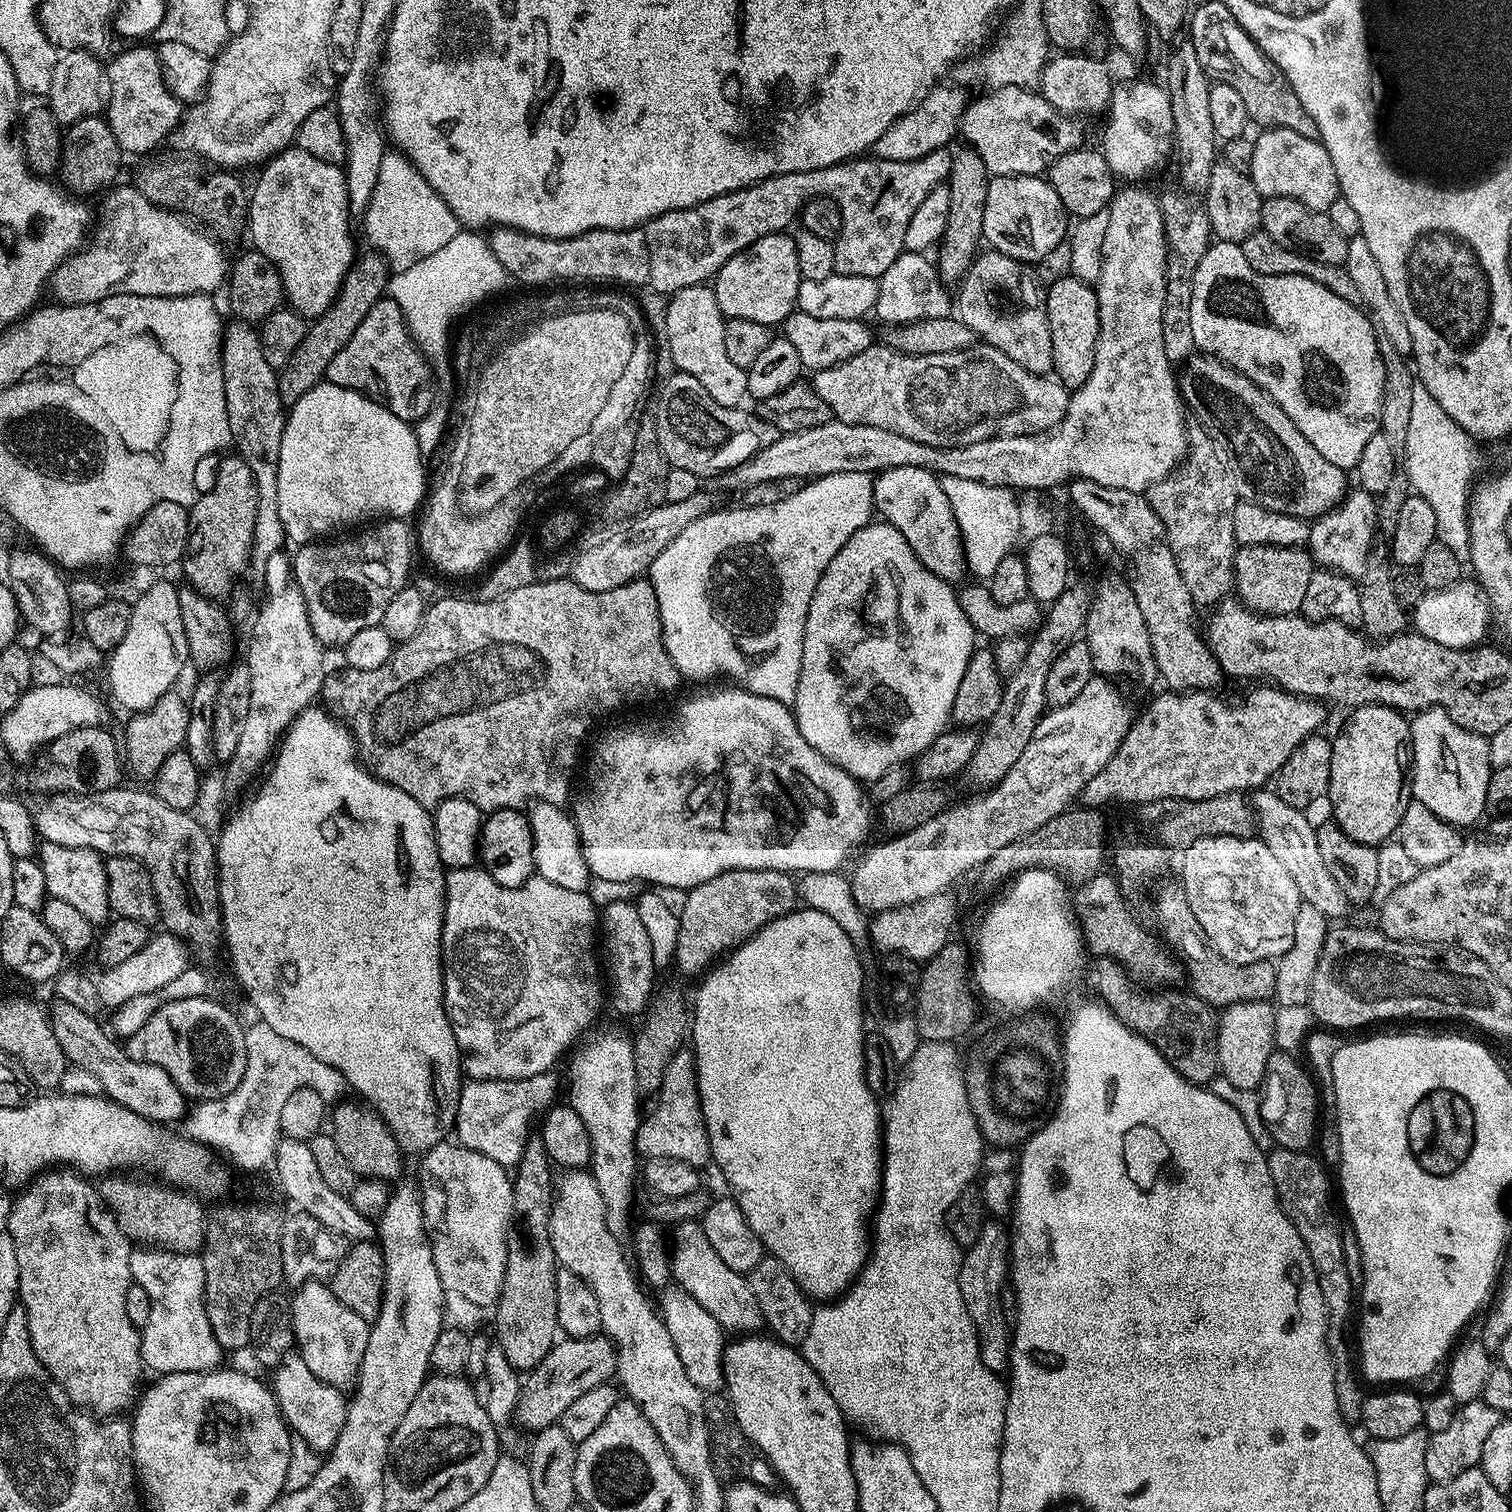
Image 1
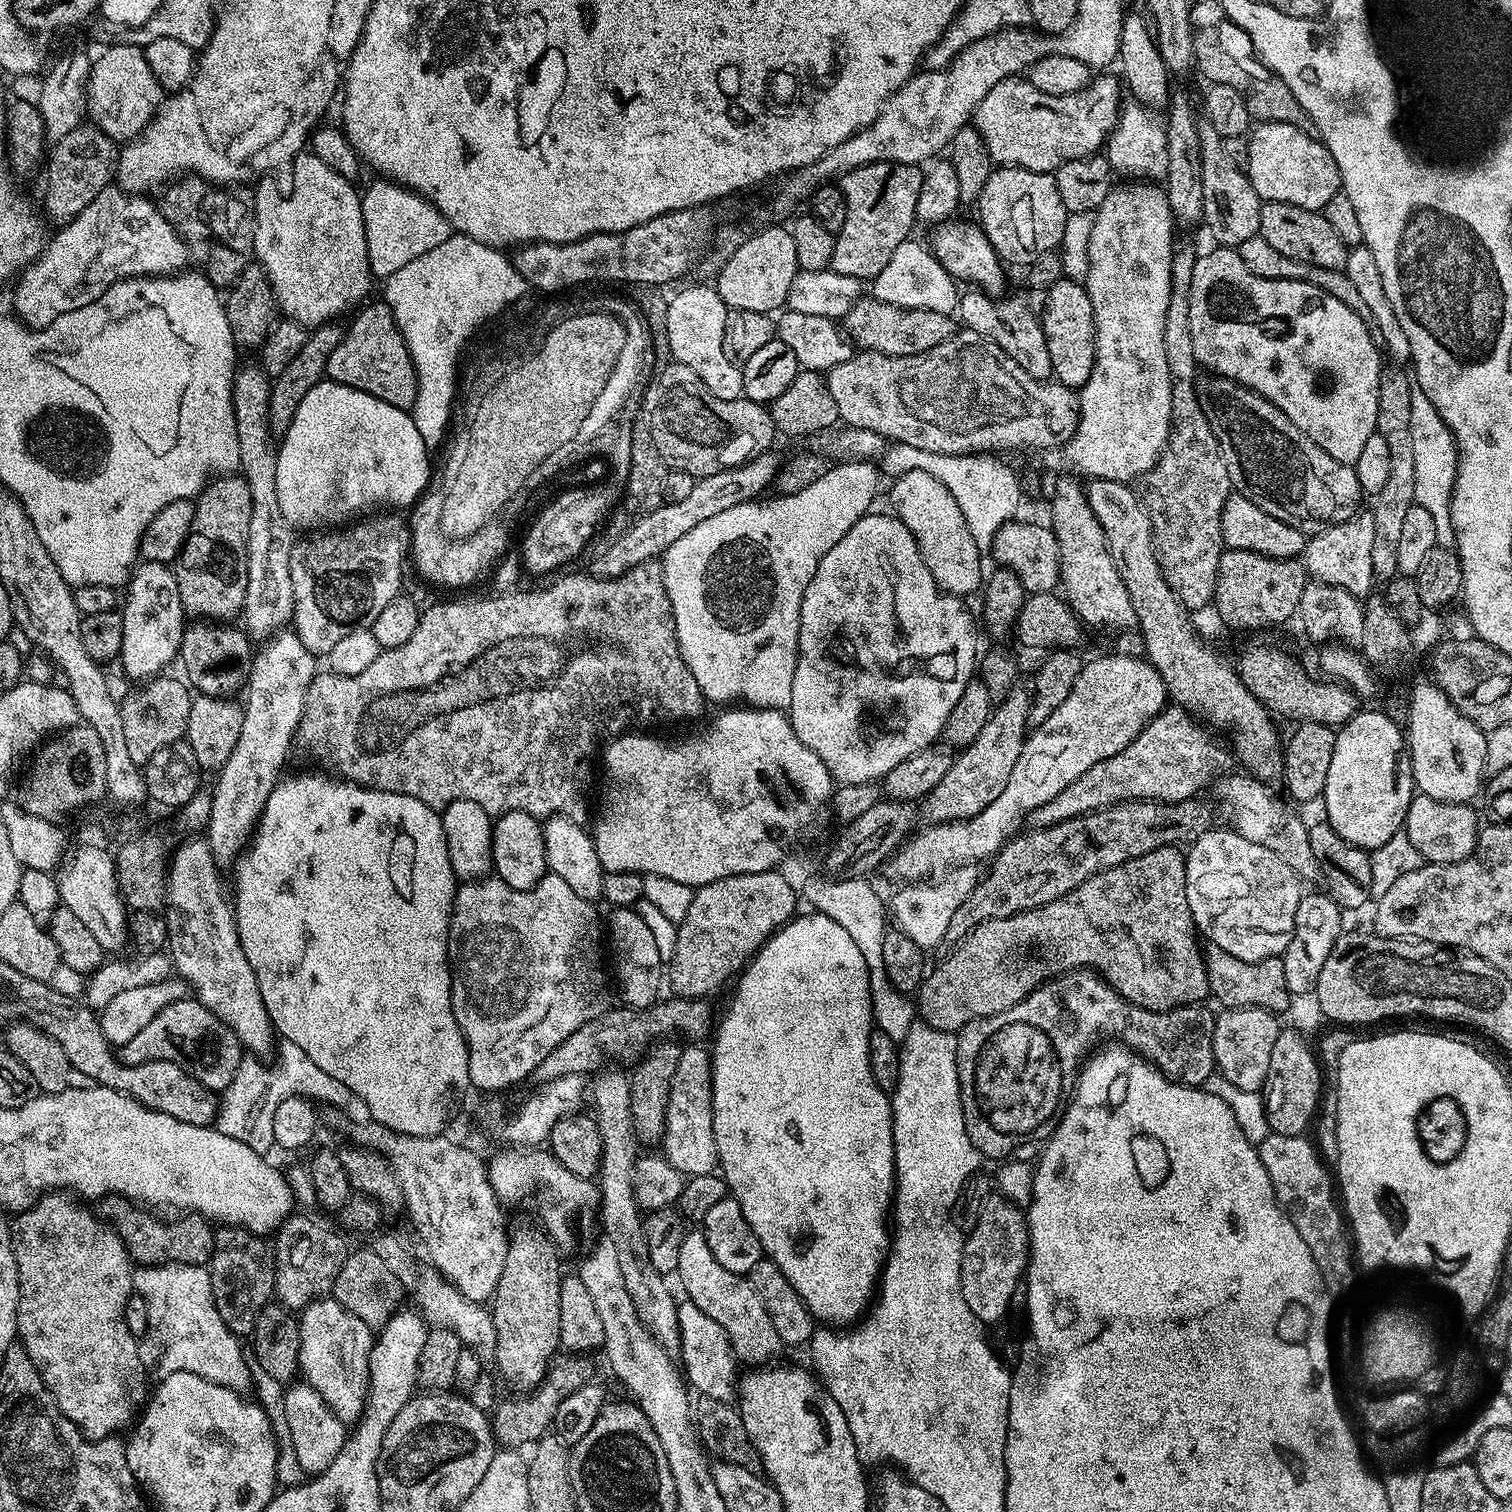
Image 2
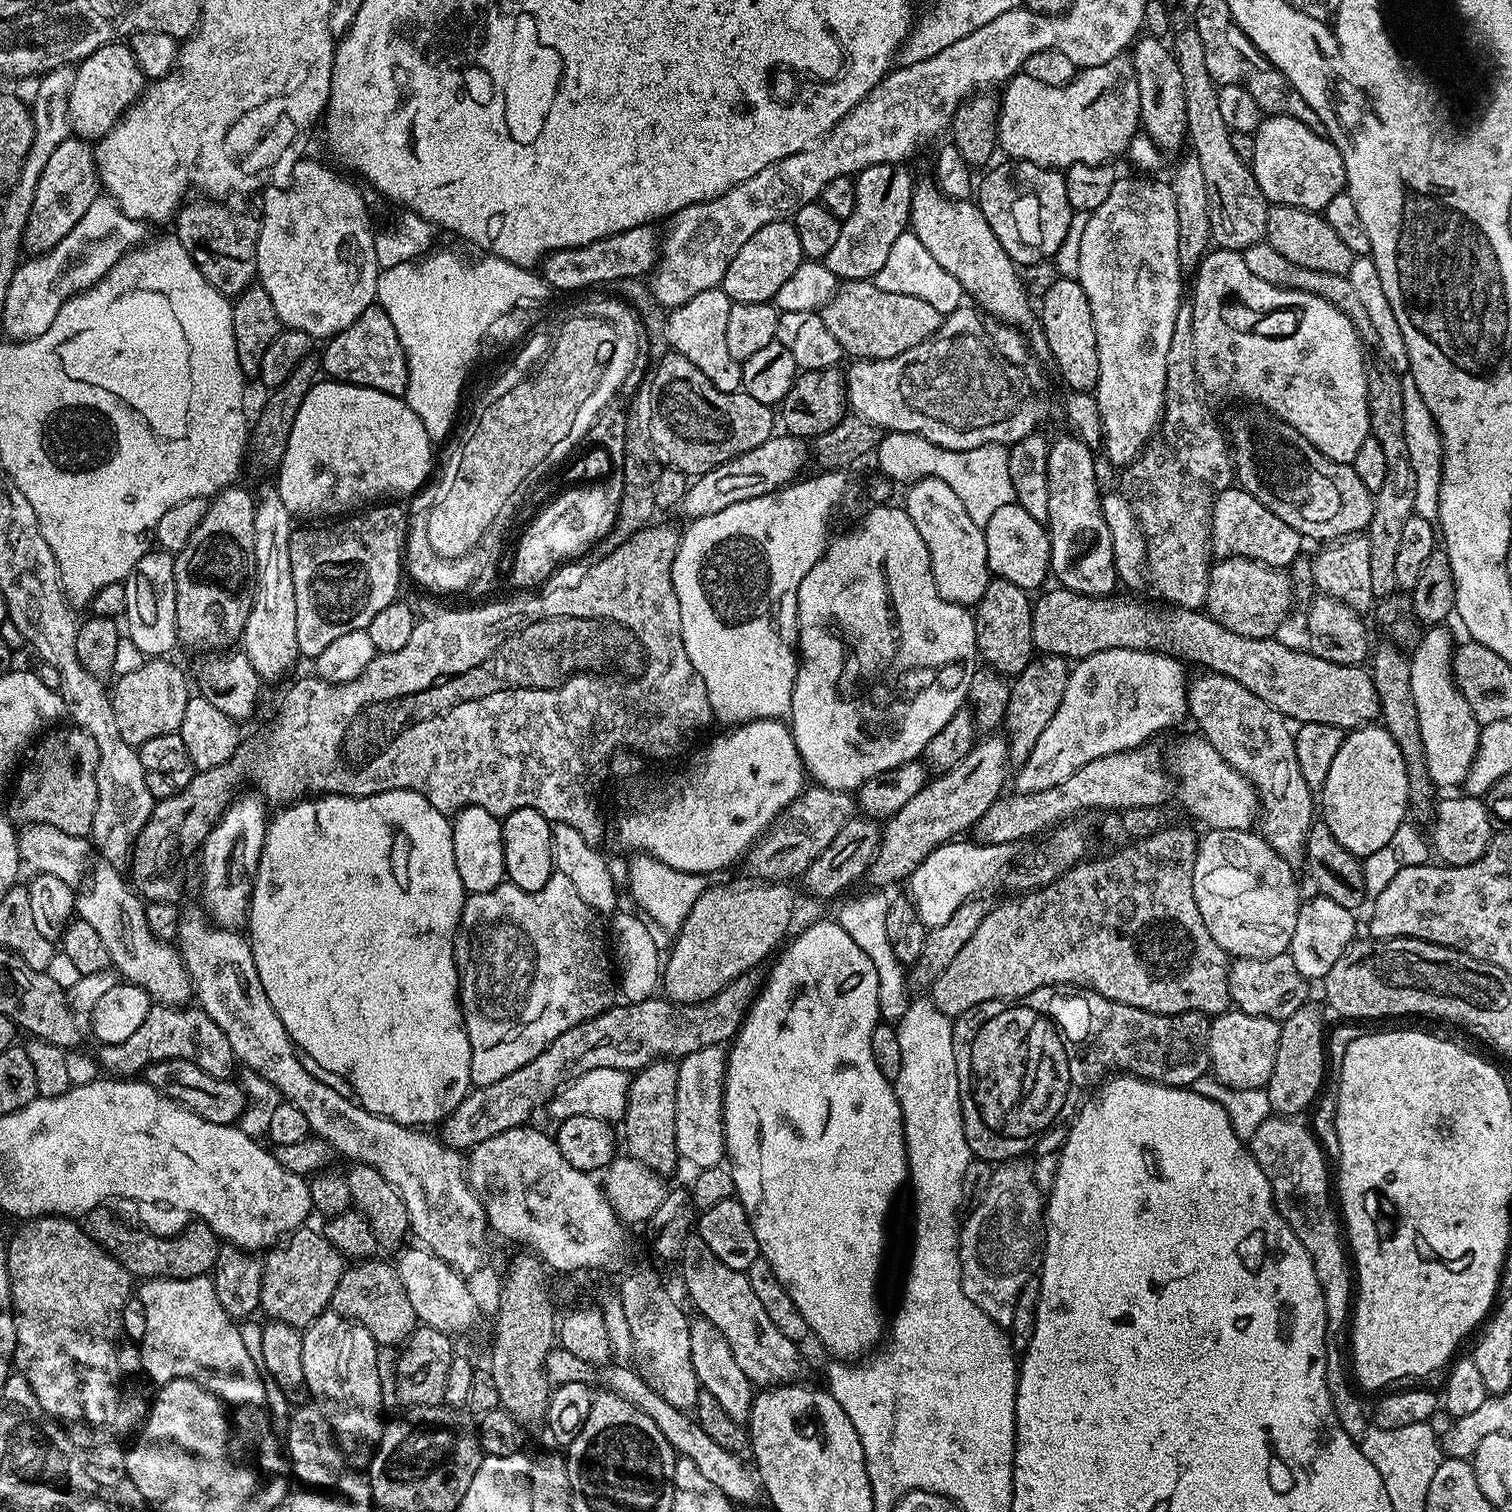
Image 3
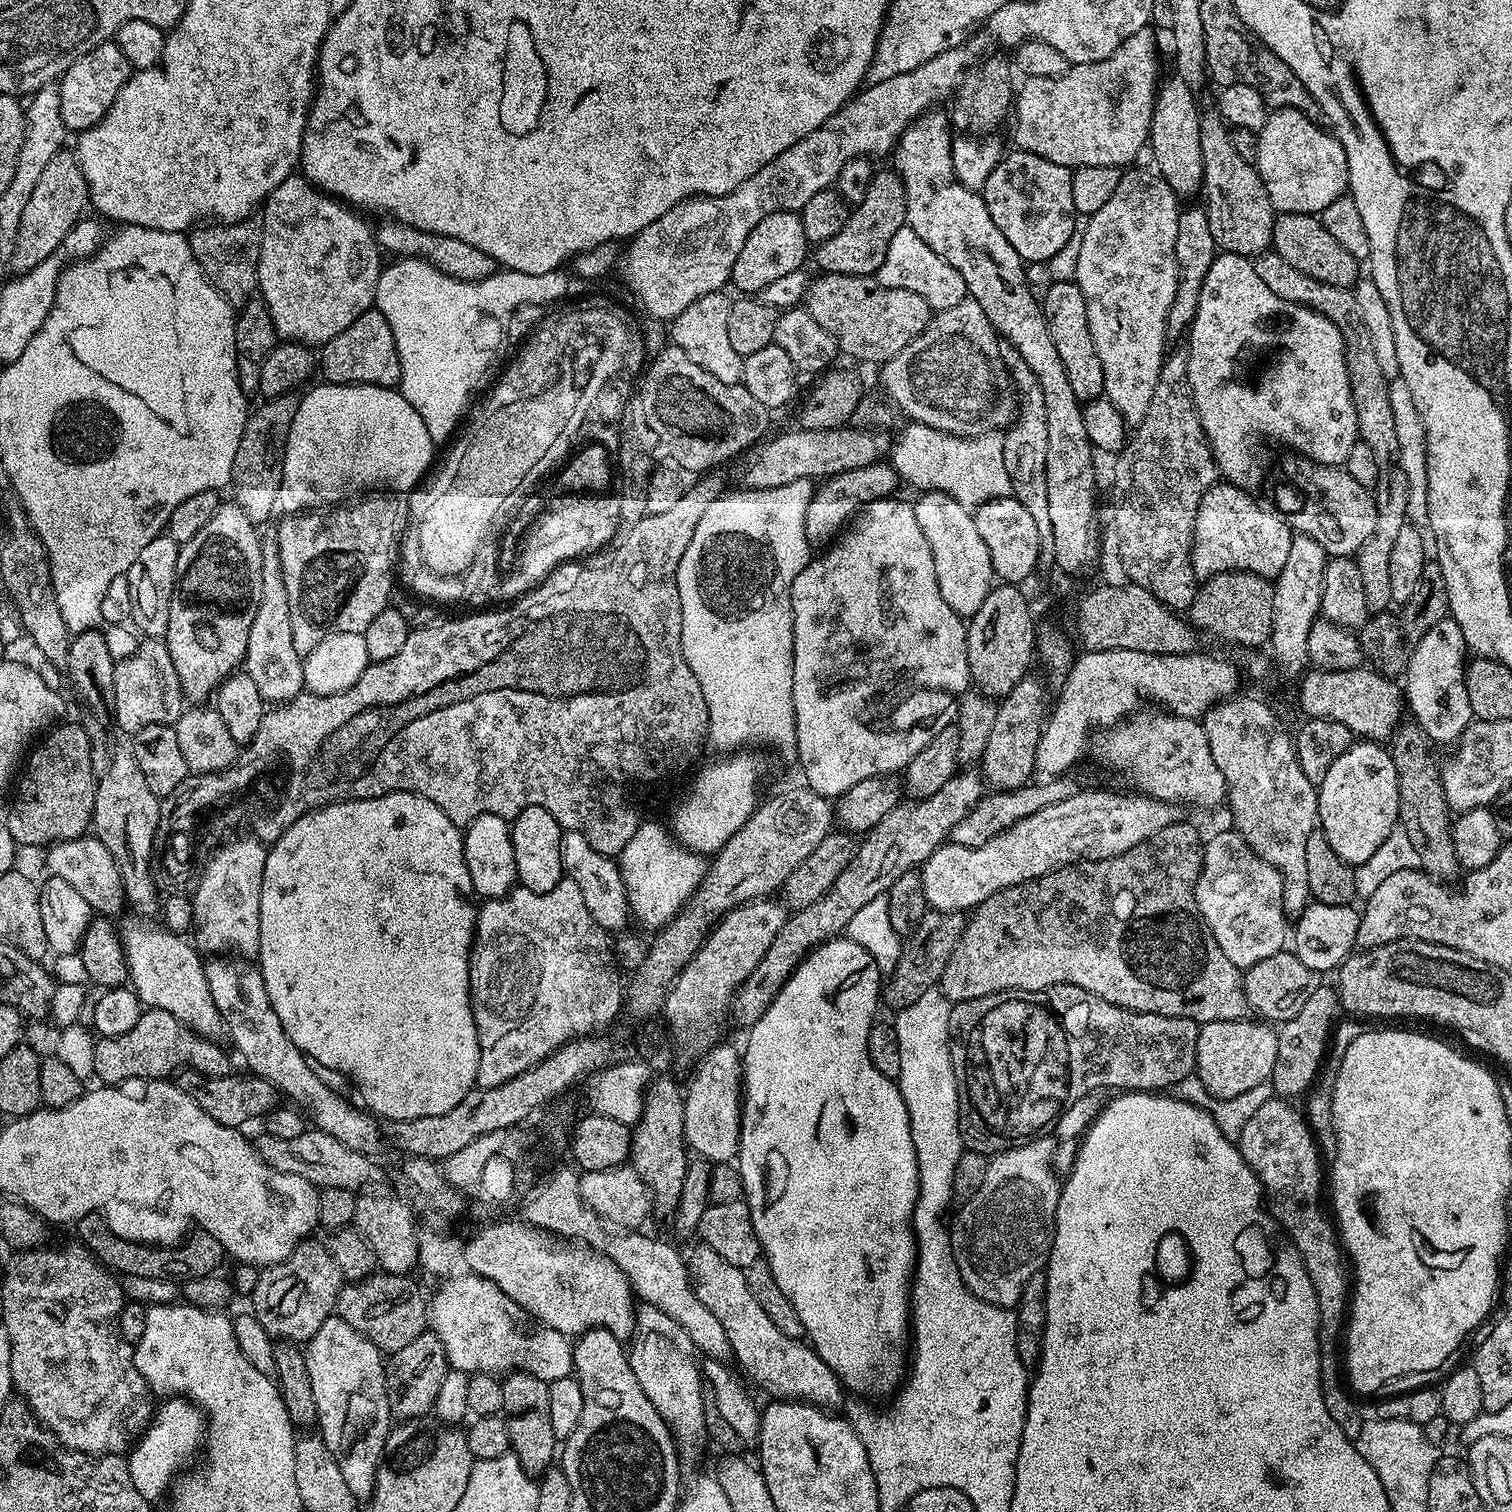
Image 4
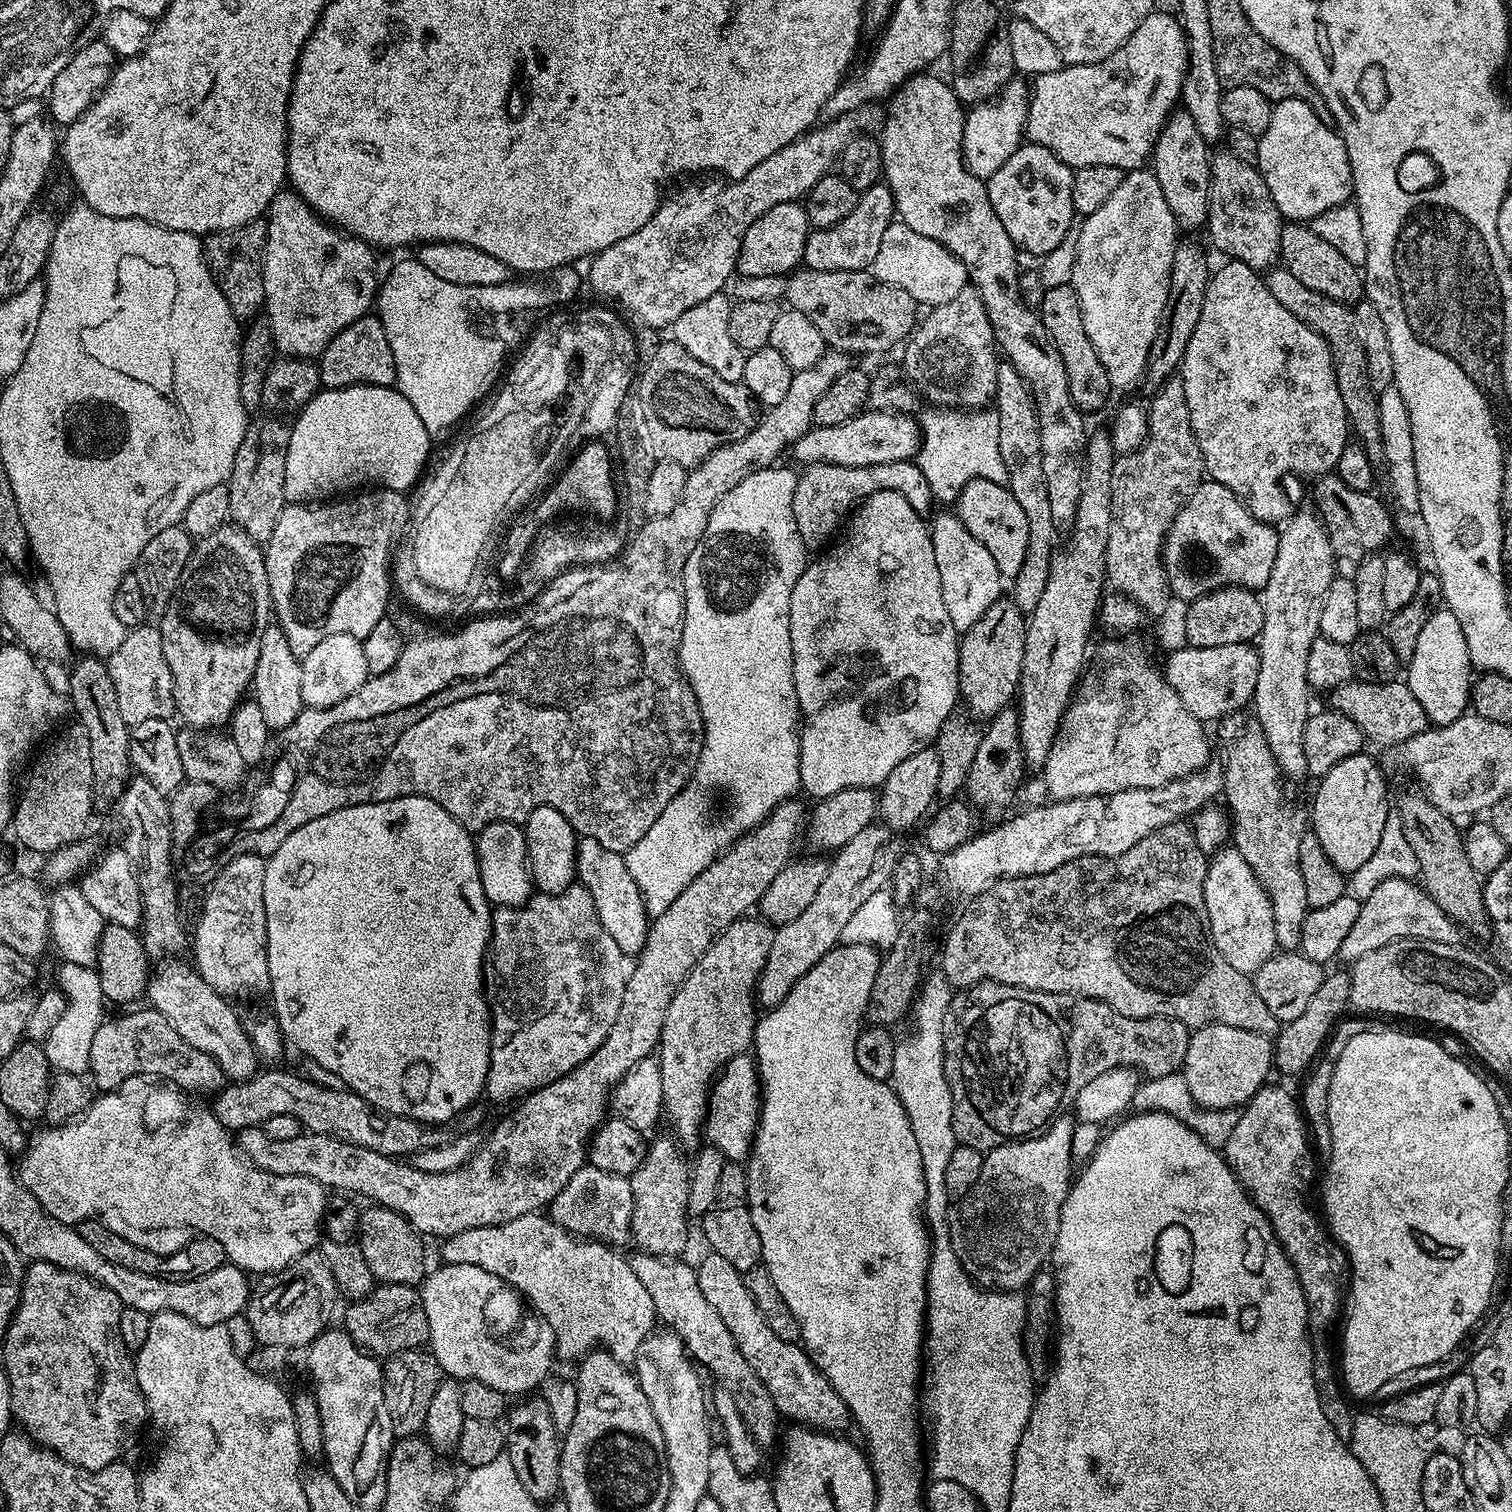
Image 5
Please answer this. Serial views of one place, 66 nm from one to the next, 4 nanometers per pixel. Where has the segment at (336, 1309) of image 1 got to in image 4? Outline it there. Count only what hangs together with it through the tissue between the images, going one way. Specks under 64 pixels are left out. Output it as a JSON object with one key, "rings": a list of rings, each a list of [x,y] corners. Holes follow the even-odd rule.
{"rings":[[[334,1314],[318,1326],[318,1334],[307,1341],[303,1354],[314,1390],[314,1406],[318,1406],[318,1435],[326,1442],[330,1454],[334,1454],[350,1494],[357,1502],[367,1502],[372,1499],[376,1471],[384,1457],[388,1433],[394,1427],[382,1353],[370,1338]]]}

